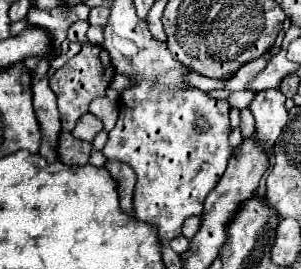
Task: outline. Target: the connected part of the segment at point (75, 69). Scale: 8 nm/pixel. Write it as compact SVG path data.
M79 21L79 23L73 23L69 27L69 41L79 41L83 45L83 49L73 59L69 59L67 65L63 65L59 71L55 71L51 75L51 81L49 81L51 89L57 97L63 131L71 131L75 127L77 119L87 111L87 105L89 105L91 99L105 95L105 89L109 87L109 83L113 81L113 75L115 75L115 69L113 69L113 63L107 55L107 51L103 47L91 45L87 41L87 37L85 37L87 29L89 29L87 21Z

